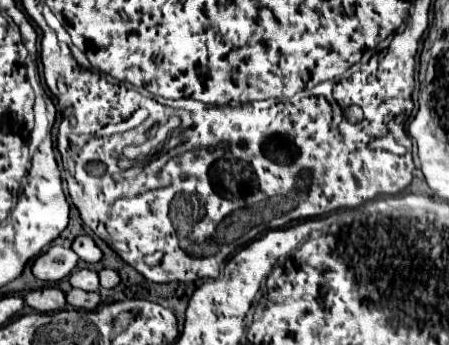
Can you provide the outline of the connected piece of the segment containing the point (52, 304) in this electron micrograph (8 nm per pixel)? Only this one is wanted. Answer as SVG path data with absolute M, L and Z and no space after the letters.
M42 288L42 290L28 292L24 296L24 302L26 306L48 314L48 312L58 312L66 304L66 298L64 298L64 292L58 288Z

